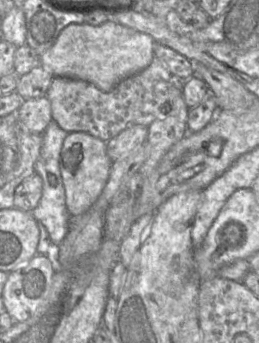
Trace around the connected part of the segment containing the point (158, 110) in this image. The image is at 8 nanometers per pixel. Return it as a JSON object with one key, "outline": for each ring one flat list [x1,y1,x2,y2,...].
{"outline":[[154,56,151,64,115,86,110,92,103,92,95,85,75,78,54,77,46,93,51,104,52,119,66,132,86,132,105,142,133,125,149,126,157,119,164,119,172,109,175,97,183,94,184,81,173,75,160,59]]}

